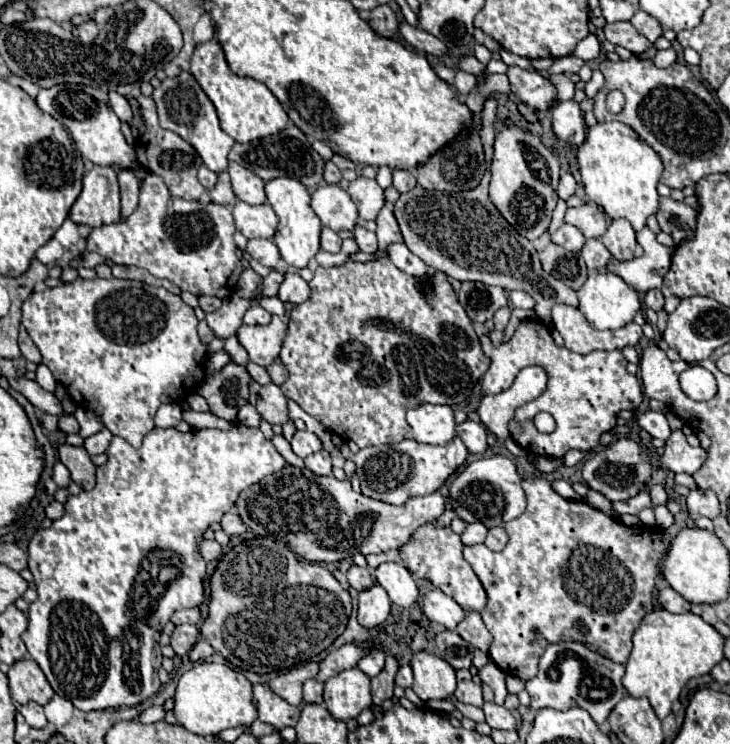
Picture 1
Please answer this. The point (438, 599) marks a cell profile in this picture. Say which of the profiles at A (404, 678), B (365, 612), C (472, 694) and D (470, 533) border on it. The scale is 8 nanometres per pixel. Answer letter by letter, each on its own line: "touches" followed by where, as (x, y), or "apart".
A: apart
B: apart
C: apart
D: apart

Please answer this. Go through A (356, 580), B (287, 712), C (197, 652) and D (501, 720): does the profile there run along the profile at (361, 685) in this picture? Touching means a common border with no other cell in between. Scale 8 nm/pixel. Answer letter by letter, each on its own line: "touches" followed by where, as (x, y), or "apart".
A: apart
B: apart
C: apart
D: apart

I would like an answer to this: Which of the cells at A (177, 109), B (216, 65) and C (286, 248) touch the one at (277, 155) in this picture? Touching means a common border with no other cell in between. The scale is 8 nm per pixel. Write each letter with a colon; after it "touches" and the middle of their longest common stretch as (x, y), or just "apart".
A: touches (229, 151)
B: touches (262, 137)
C: touches (289, 177)

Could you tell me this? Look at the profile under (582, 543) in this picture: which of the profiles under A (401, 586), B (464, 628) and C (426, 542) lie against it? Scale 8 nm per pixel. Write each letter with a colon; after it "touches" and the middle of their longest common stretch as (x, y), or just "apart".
A: apart
B: touches (488, 630)
C: touches (477, 576)

